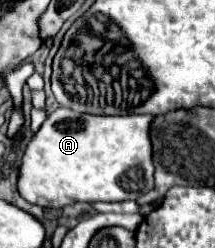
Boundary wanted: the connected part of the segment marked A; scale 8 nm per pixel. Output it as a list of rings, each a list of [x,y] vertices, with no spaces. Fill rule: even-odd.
[[[57,108],[47,116],[23,154],[19,168],[21,196],[39,206],[137,200],[153,188],[151,122],[153,116],[149,114],[91,116]]]

